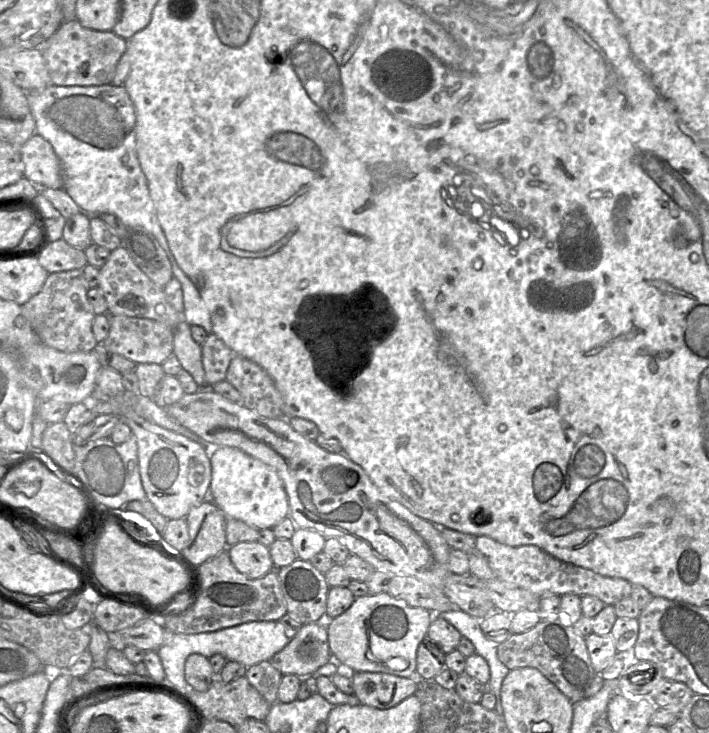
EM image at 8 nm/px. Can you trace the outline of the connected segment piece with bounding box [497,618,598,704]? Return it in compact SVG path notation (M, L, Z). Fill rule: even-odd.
M558 618L541 619L541 621L531 629L521 633L513 633L498 645L497 654L500 661L510 670L519 667L532 667L539 670L567 696L573 704L587 698L587 690L598 674L590 660L585 638L579 635L573 626L563 624Z

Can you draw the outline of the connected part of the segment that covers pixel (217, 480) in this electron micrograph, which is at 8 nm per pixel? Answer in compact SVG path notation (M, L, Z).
M219 447L215 449L210 455L210 464L210 499L226 517L245 522L258 530L274 528L283 519L289 517L288 497L282 480L273 468L233 447Z

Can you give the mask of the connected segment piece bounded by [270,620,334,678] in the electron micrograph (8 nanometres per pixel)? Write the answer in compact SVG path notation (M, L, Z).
M326 620L301 626L289 643L271 658L282 673L306 678L331 661Z

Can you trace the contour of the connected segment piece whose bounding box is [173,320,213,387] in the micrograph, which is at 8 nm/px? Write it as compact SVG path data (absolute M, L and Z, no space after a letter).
M182 320L174 329L173 356L199 387L213 387L206 386L201 350L202 346L198 345L191 336L191 326Z

